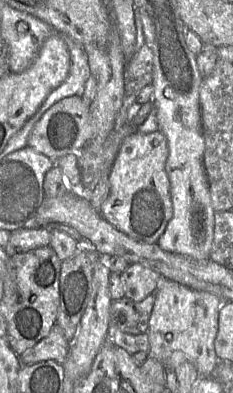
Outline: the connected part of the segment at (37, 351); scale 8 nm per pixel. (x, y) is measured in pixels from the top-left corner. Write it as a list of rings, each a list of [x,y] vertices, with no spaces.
[[[55,324],[49,334],[19,356],[22,365],[32,365],[42,361],[53,360],[62,364],[70,350],[62,328]]]

